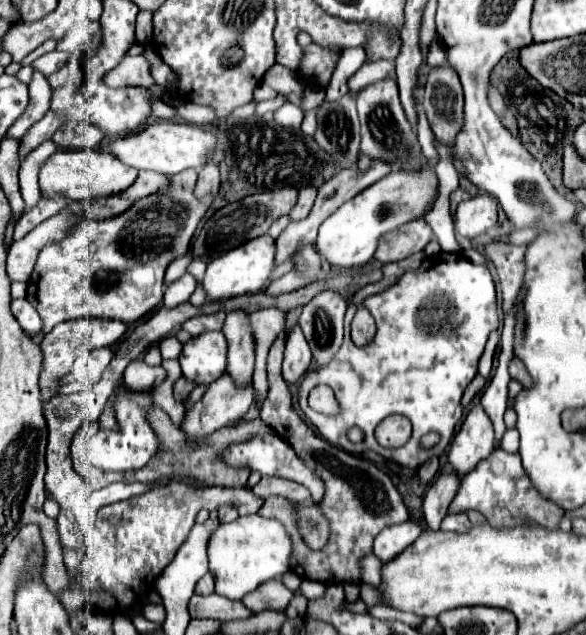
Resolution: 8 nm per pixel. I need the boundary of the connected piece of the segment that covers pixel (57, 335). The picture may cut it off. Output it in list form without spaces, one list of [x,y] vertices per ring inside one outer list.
[[[79,318],[79,320],[61,322],[49,334],[45,334],[43,342],[41,342],[41,348],[43,348],[43,370],[41,370],[41,378],[39,378],[43,400],[49,400],[51,396],[55,396],[55,392],[59,388],[57,380],[71,370],[75,358],[81,352],[93,350],[93,348],[113,346],[125,334],[125,330],[127,330],[125,322],[113,322],[113,320],[103,320],[103,318],[85,318],[85,320]]]

